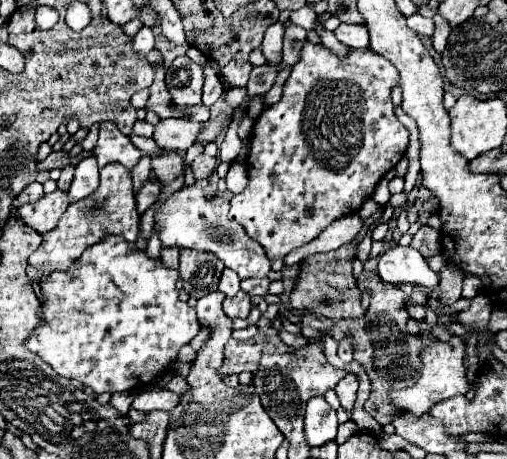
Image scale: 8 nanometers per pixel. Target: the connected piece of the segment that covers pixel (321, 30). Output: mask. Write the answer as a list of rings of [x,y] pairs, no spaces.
[[[319,17],[315,19],[315,27],[313,27],[313,29],[315,29],[317,35],[321,37],[321,43],[323,43],[327,49],[331,49],[335,55],[343,57],[343,55],[349,53],[349,47],[343,47],[343,45],[335,39],[335,33],[333,33],[333,31],[325,31],[325,27],[323,27],[323,23],[319,21]]]

